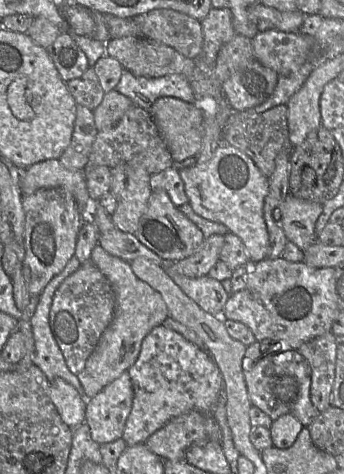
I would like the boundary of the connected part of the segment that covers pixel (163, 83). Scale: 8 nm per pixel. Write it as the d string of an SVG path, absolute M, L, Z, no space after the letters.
M124 69L115 89L146 110L160 97L174 97L191 103L196 101L188 79L181 74L154 78L138 76Z

